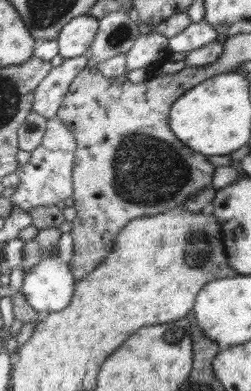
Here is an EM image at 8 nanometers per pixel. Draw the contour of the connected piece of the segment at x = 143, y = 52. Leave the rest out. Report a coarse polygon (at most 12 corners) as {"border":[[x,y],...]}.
{"border":[[157,31],[140,35],[126,55],[126,74],[171,53]]}

